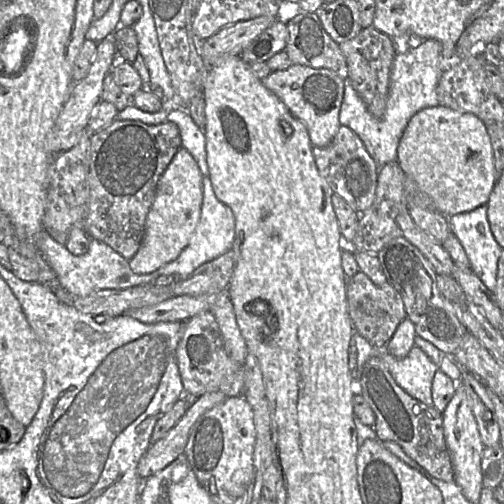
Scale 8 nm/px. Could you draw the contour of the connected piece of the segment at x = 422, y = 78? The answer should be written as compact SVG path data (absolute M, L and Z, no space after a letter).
M433 39L422 40L417 47L410 48L405 53L397 53L390 74L386 112L382 118L376 118L368 111L351 82L345 80L339 122L348 126L361 138L366 150L379 167L397 162L400 139L410 119L424 108L439 105L436 88L443 73L443 59L442 45Z

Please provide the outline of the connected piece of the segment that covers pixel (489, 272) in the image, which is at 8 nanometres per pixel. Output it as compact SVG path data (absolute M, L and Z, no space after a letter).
M487 204L470 212L448 216L452 234L462 245L470 269L491 292L497 282L498 260L503 248L496 242L487 218Z

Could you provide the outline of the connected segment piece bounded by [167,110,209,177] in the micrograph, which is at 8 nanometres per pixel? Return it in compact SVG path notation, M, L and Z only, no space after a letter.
M170 111L167 119L178 126L181 134L181 147L193 156L202 175L209 177L204 131L195 124L189 114L181 111Z

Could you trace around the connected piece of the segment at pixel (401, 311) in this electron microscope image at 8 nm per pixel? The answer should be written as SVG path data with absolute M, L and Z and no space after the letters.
M358 271L353 277L347 279L346 299L355 332L375 348L386 349L399 323L407 318L400 294L388 282L376 285L365 273Z

